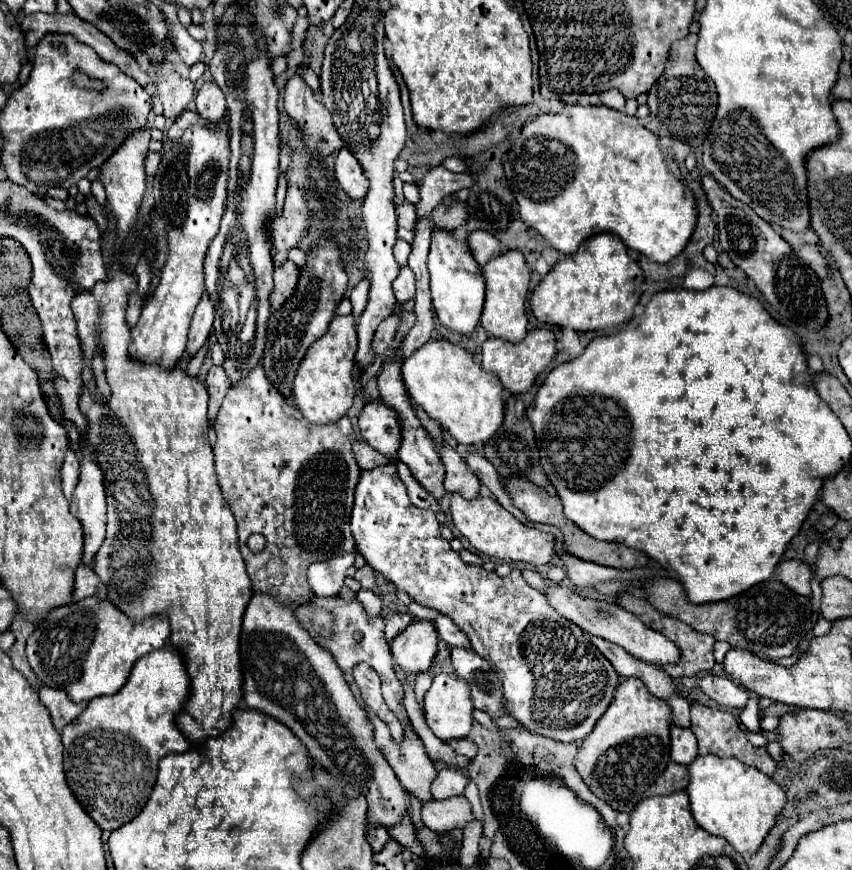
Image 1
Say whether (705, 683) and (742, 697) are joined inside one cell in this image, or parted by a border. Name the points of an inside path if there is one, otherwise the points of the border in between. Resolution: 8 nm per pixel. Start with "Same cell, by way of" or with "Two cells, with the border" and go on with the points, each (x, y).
Same cell, by way of (717, 697)

